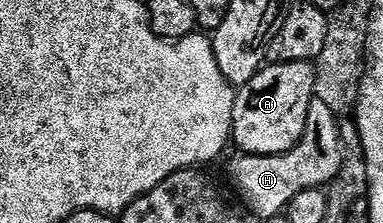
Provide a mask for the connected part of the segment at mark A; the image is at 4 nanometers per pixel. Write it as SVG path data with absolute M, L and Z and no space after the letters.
M273 63L261 66L256 76L239 88L234 101L232 114L233 144L240 146L239 150L245 155L284 155L302 137L306 129L306 117L310 113L315 81L315 66L312 63Z

